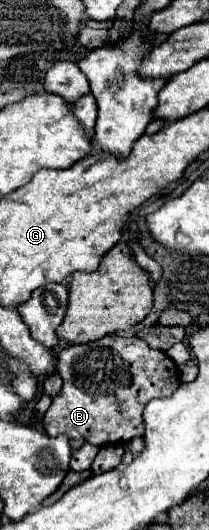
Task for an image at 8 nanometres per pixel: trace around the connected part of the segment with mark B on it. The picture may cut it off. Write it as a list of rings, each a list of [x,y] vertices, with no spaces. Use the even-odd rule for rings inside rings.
[[[107,335],[99,341],[93,341],[93,343],[87,343],[87,345],[71,345],[71,347],[65,347],[59,357],[57,357],[57,373],[61,375],[63,379],[63,387],[61,387],[61,393],[51,401],[51,407],[47,409],[45,413],[45,419],[43,419],[43,425],[45,425],[45,431],[51,435],[51,437],[57,437],[57,435],[67,435],[69,443],[73,449],[79,449],[81,447],[81,441],[89,441],[91,445],[109,445],[109,443],[127,443],[131,441],[133,437],[137,435],[143,435],[143,419],[141,419],[141,413],[145,409],[145,405],[155,399],[155,397],[165,397],[167,393],[173,393],[177,387],[179,387],[179,375],[177,375],[177,365],[159,349],[151,349],[143,339],[137,339],[137,337],[115,337],[115,335]]]

